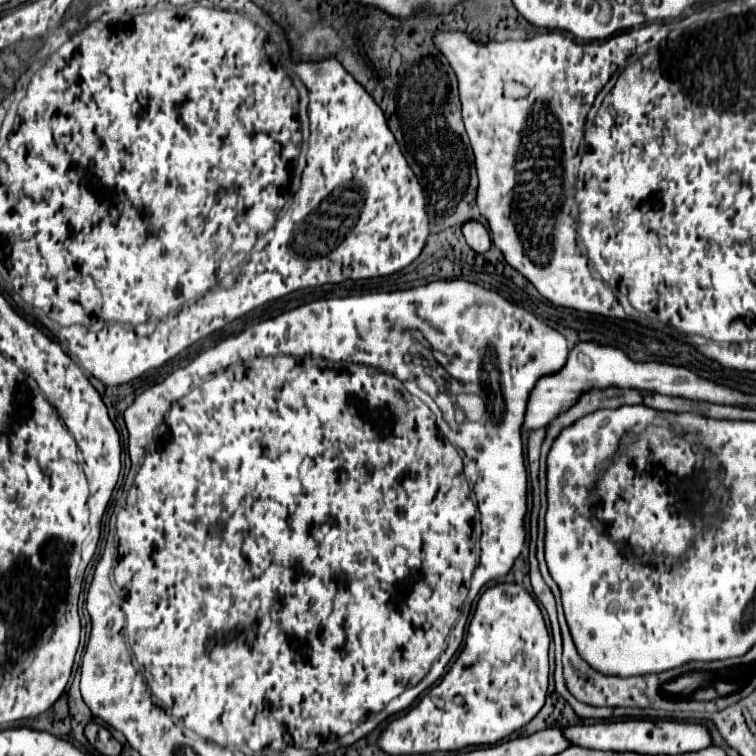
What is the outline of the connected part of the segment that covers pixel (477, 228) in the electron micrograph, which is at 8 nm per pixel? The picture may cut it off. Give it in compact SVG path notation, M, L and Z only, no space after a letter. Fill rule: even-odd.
M473 221L473 223L465 223L463 225L463 235L465 235L465 241L467 245L475 251L475 253L487 253L489 247L491 247L491 239L489 239L489 231Z

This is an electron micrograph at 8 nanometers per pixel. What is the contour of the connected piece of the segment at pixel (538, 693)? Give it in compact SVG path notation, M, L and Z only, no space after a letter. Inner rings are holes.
M517 583L489 587L469 623L465 647L449 673L403 717L389 723L379 737L379 747L389 755L427 755L433 751L461 751L465 747L493 745L525 727L545 705L549 685L549 633L535 599Z

